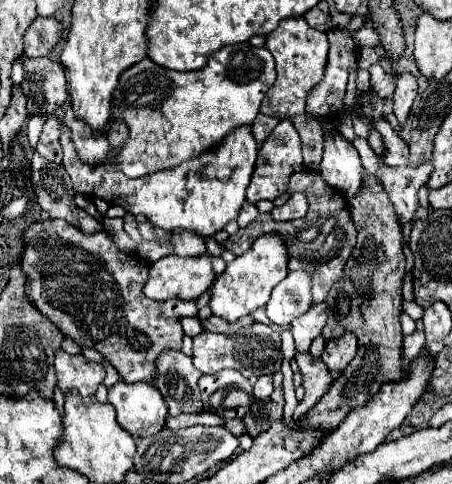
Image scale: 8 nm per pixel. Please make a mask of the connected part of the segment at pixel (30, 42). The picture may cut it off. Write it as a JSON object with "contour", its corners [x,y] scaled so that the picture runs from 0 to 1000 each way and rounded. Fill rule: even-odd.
{"contour":[[[82,35],[55,72],[55,114],[60,118],[108,114],[113,101],[135,81],[135,60],[139,56],[122,35]]]}

